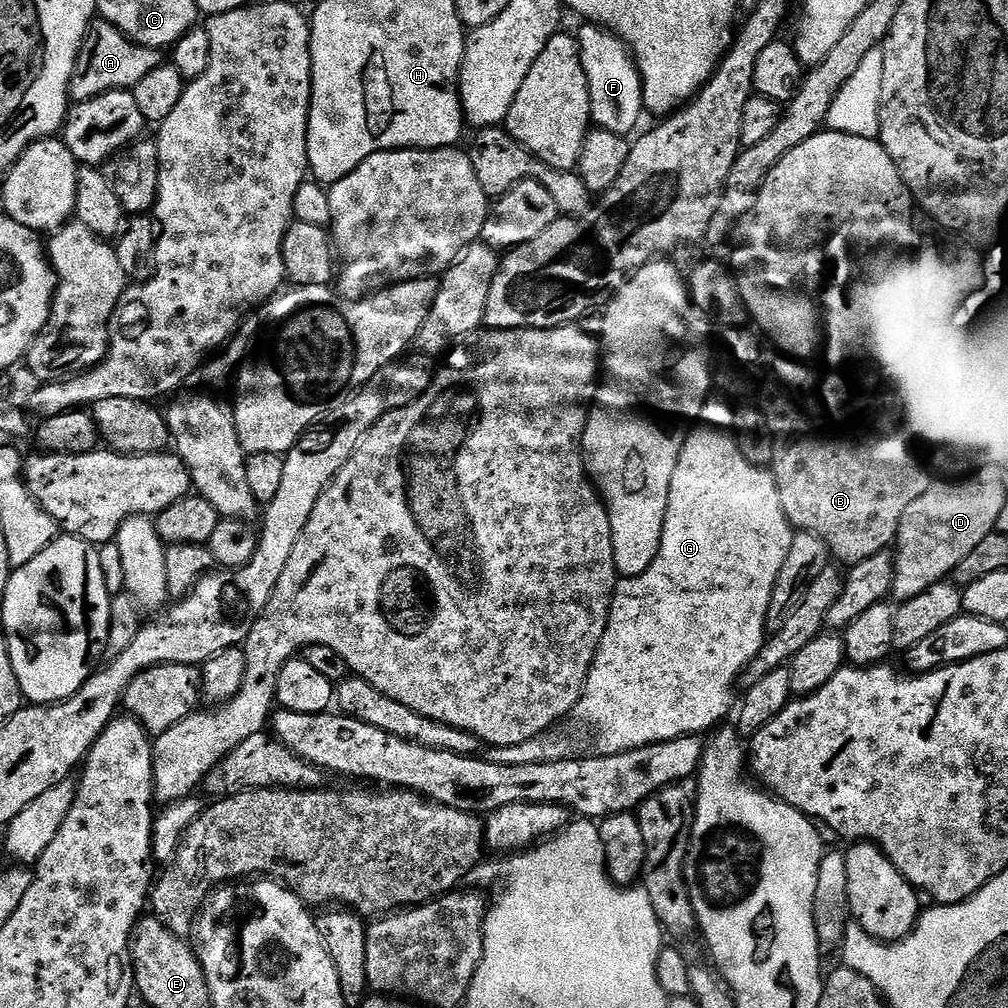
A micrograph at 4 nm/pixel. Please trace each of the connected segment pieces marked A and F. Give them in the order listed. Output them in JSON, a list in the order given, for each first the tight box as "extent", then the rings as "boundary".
[{"extent":[68,18,162,102],"boundary":[[[99,18],[93,19],[88,25],[88,32],[84,36],[76,59],[74,74],[68,83],[68,95],[73,101],[79,102],[89,100],[90,97],[103,92],[131,90],[160,63],[162,63],[162,56],[157,49],[135,44],[127,36],[123,36],[110,22]]]},{"extent":[578,22,645,137],"boundary":[[[591,22],[578,32],[582,70],[586,70],[586,82],[590,90],[590,114],[596,128],[605,128],[614,134],[627,137],[637,131],[640,115],[645,115],[644,87],[640,84],[640,72],[627,44],[607,28]]]}]

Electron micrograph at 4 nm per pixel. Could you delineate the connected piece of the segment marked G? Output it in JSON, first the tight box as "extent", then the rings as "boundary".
{"extent":[574,399,794,756],"boundary":[[[709,399],[708,403],[700,410],[699,419],[705,420],[712,428],[693,427],[689,431],[688,437],[684,439],[684,445],[678,458],[678,466],[674,466],[674,478],[670,482],[670,498],[662,530],[662,542],[654,562],[650,562],[650,566],[642,574],[623,577],[617,583],[616,592],[612,595],[612,605],[608,611],[608,625],[602,634],[602,642],[598,646],[596,657],[588,671],[588,677],[584,683],[584,693],[581,694],[574,709],[574,716],[577,716],[596,735],[595,751],[599,755],[613,756],[619,752],[629,752],[642,746],[661,744],[679,736],[704,734],[707,728],[713,727],[712,729],[715,729],[721,723],[719,720],[731,708],[733,711],[732,684],[734,688],[740,675],[744,673],[744,667],[756,657],[758,650],[762,650],[764,645],[770,598],[778,574],[782,570],[782,562],[786,562],[786,554],[790,554],[794,529],[782,510],[782,498],[778,494],[775,476],[772,475],[771,471],[750,466],[750,462],[746,462],[746,458],[742,458],[735,439],[727,431],[724,433],[716,429],[727,429],[731,425],[734,411],[733,405],[723,404],[723,402],[728,402],[720,400]]]}

